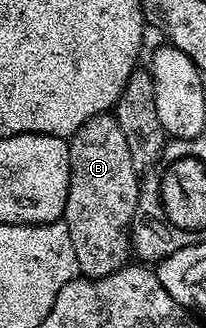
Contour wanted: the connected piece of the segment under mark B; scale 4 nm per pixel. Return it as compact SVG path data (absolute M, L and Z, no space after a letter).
M106 112L96 114L91 120L87 120L87 124L83 124L83 128L79 128L73 137L68 139L69 144L69 191L67 192L67 204L65 205L65 213L63 220L67 224L67 232L71 232L71 244L75 247L75 260L77 261L77 269L82 278L103 278L111 276L122 266L126 265L131 258L131 238L130 230L134 218L139 213L139 199L141 196L141 187L139 185L139 171L135 168L135 164L131 160L131 151L127 149L127 140L123 137L123 128L119 128L116 117L112 113Z

